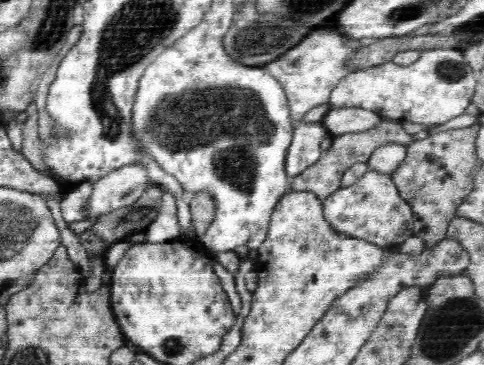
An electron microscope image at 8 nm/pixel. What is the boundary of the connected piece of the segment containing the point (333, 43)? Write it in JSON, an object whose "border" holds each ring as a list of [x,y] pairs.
{"border":[[[336,29],[312,30],[302,42],[292,47],[286,54],[266,64],[269,74],[280,82],[287,93],[292,122],[302,122],[306,112],[310,112],[314,106],[329,102],[332,90],[342,78],[356,71],[356,67],[346,65],[356,50],[357,48],[350,46],[350,39],[340,36]]]}

